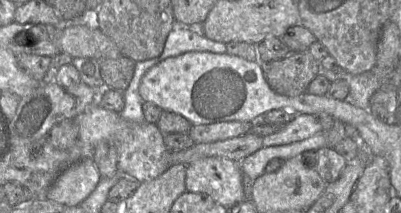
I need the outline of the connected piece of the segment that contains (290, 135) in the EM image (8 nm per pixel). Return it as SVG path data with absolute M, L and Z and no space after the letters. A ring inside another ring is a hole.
M297 114L283 129L263 137L263 147L287 145L306 140L322 132L321 123L316 115Z

